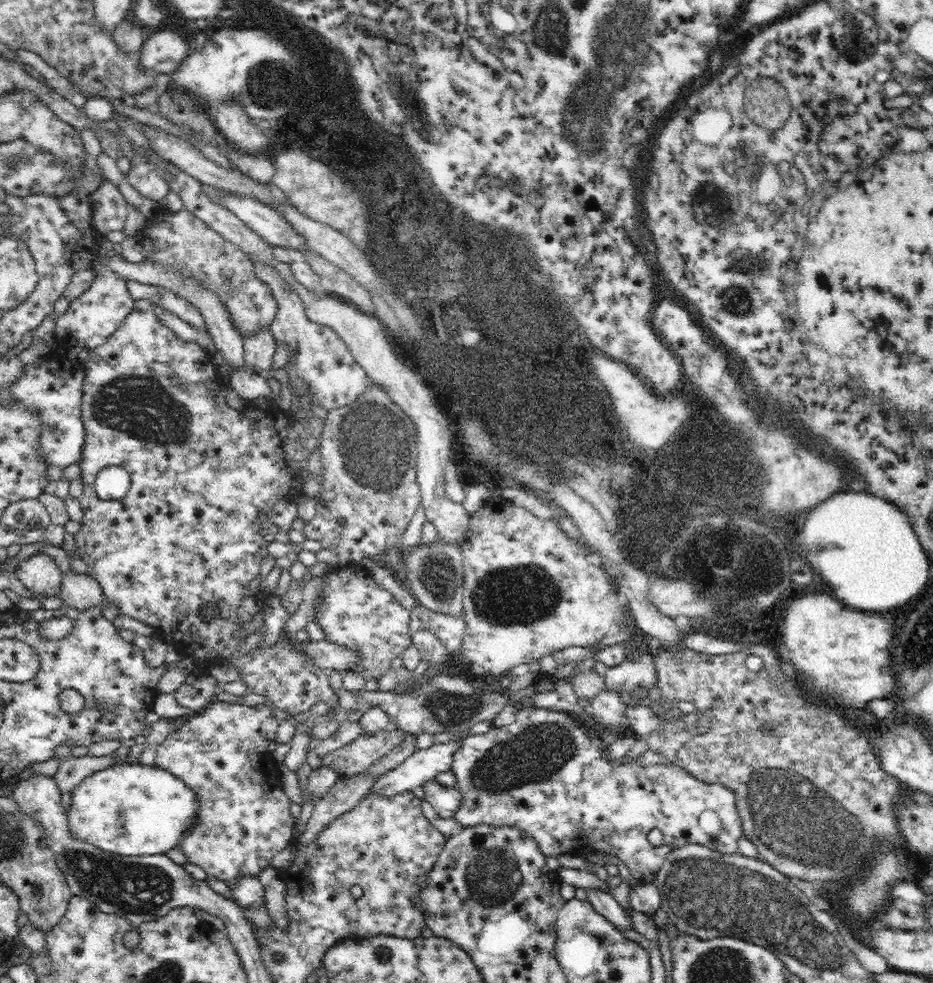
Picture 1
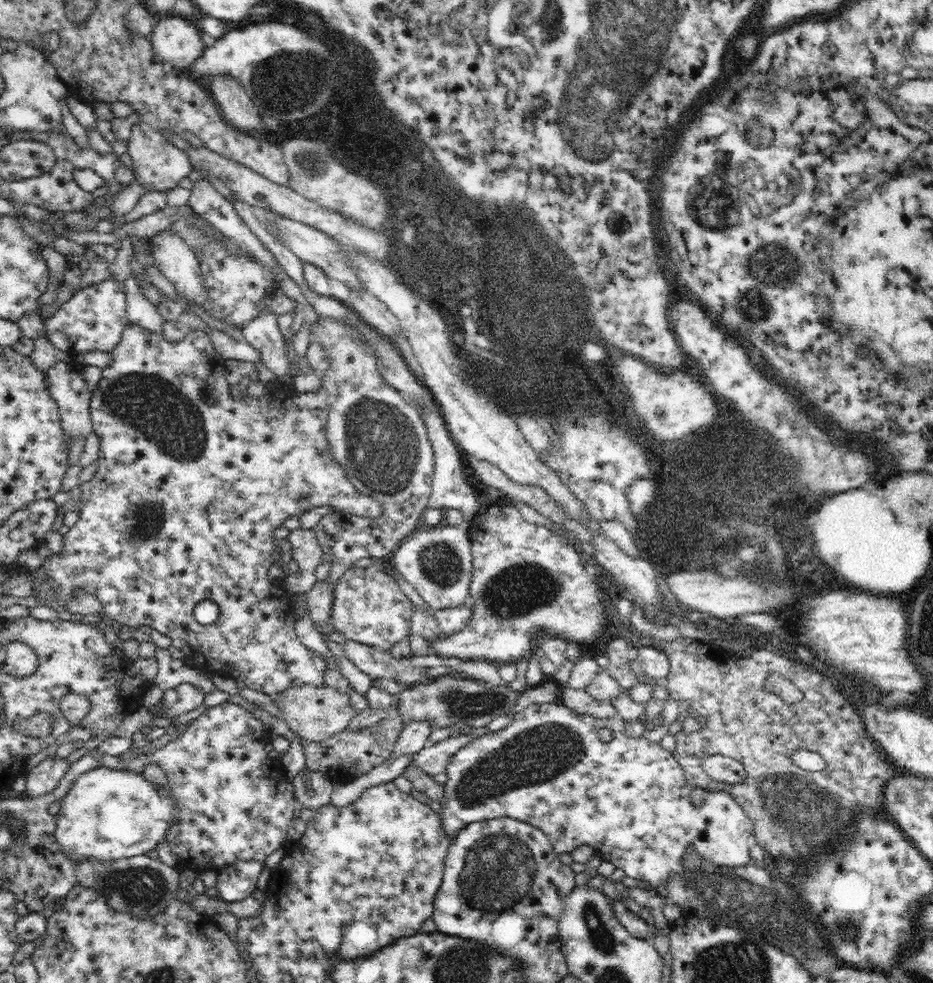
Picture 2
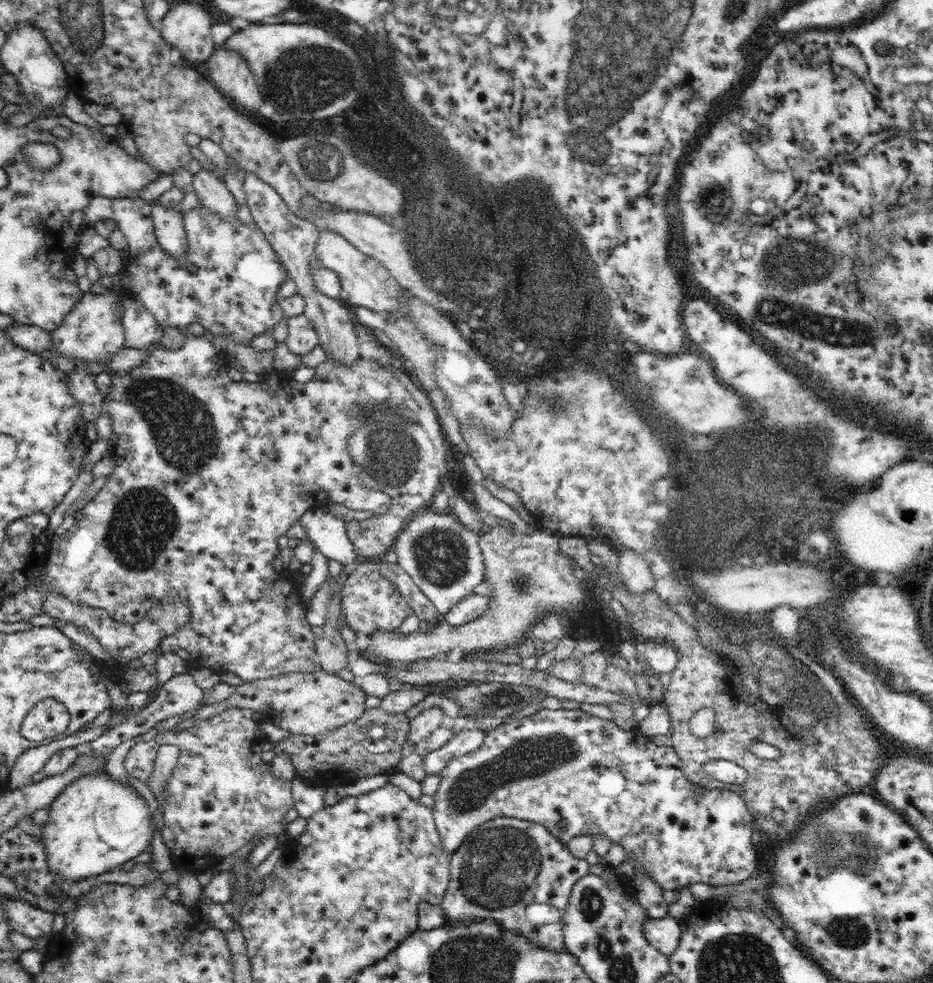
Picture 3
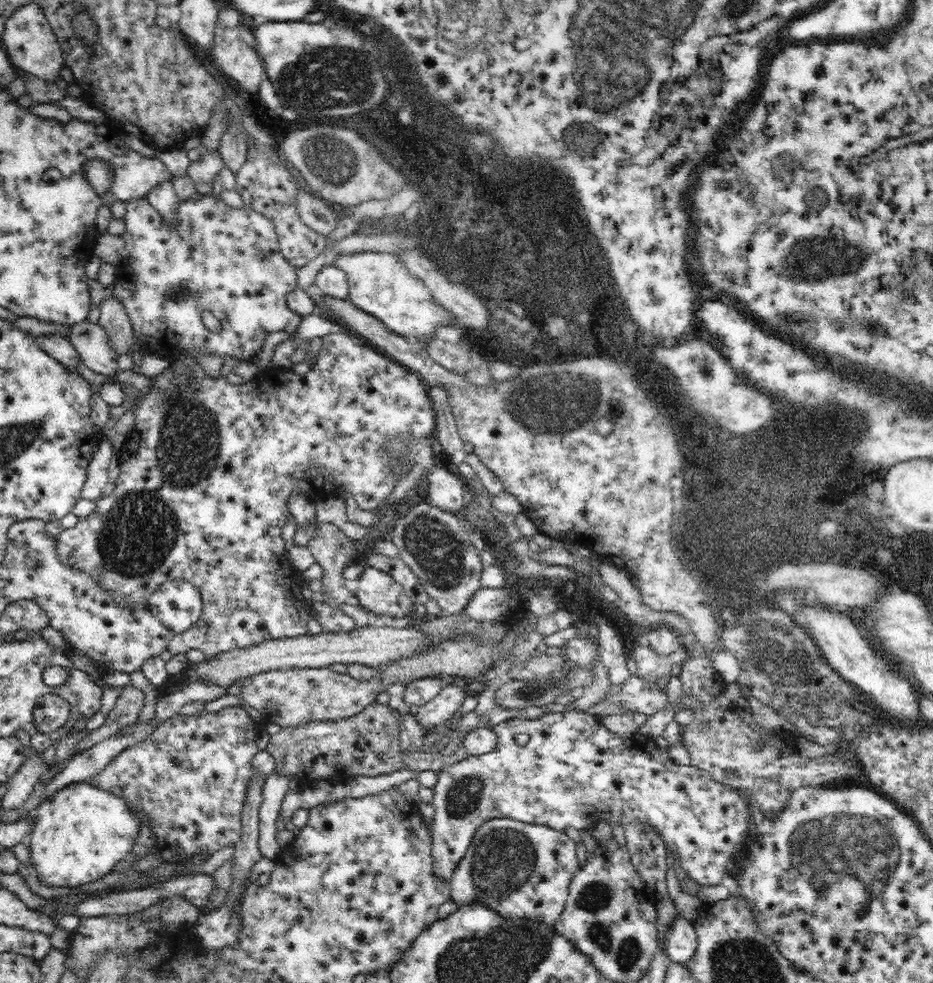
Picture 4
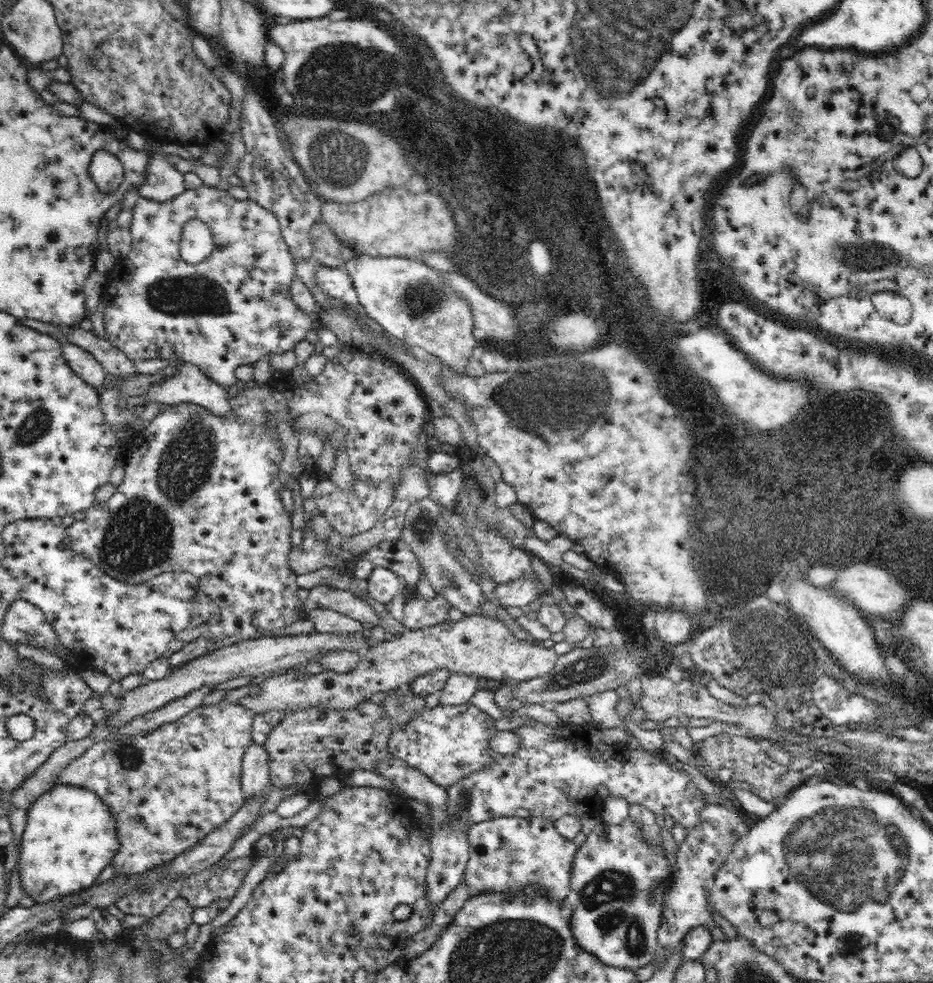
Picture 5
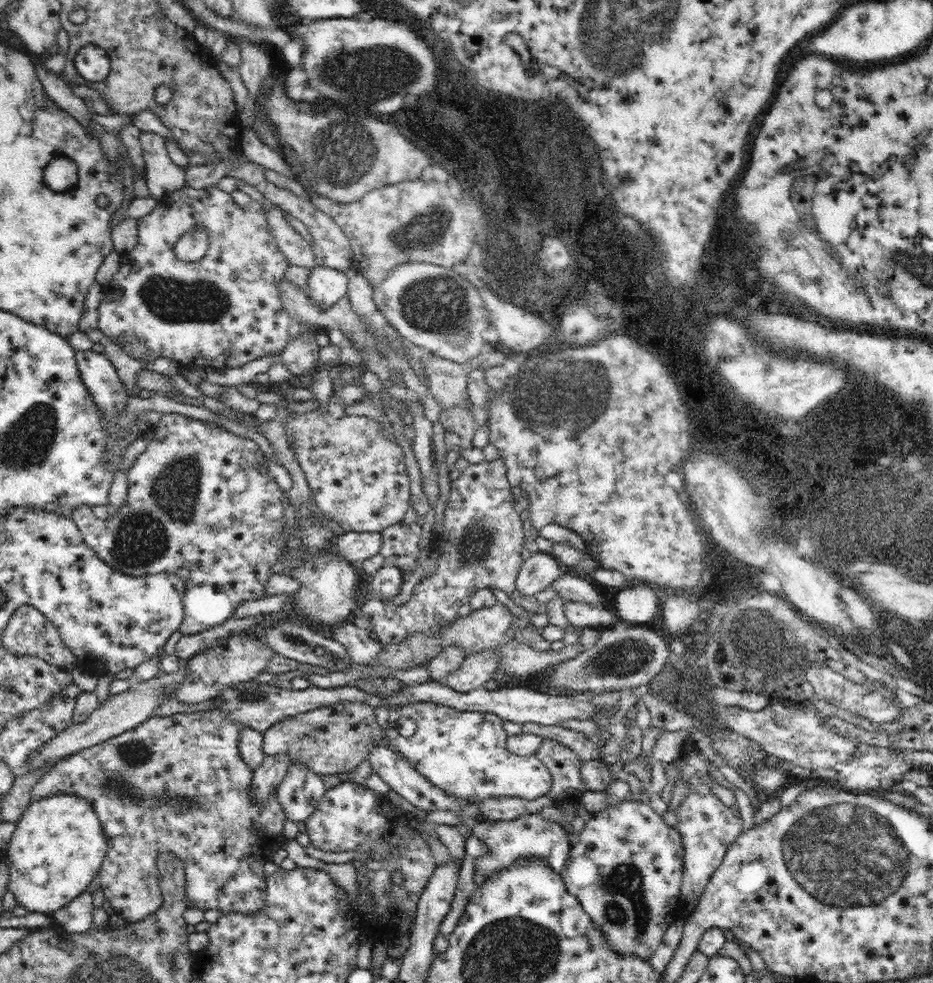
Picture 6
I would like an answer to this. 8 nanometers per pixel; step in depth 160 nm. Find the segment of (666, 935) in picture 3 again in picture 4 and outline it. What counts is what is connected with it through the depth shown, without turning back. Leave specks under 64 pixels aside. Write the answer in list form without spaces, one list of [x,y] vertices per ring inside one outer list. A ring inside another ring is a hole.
[[[678,919],[667,936],[666,952],[669,952],[672,961],[687,963],[696,952],[699,945],[699,936],[692,921]]]

